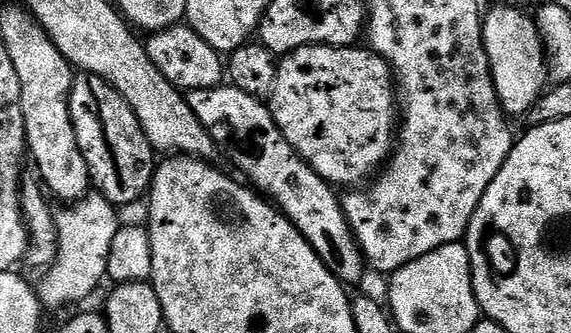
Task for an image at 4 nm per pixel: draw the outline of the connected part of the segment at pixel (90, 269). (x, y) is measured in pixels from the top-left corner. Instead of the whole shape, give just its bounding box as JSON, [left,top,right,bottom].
[37,193,120,308]

